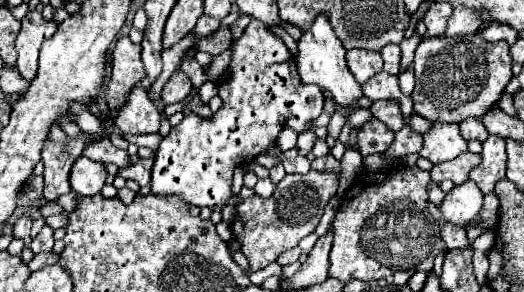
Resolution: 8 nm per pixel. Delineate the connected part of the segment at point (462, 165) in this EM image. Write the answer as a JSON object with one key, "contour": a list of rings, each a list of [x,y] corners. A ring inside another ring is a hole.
{"contour":[[[466,152],[466,154],[460,154],[458,158],[454,158],[454,160],[436,164],[432,168],[430,176],[432,176],[432,180],[436,184],[440,184],[444,180],[452,180],[454,184],[460,184],[460,182],[468,182],[470,180],[470,170],[476,168],[478,164],[480,164],[480,154]]]}

